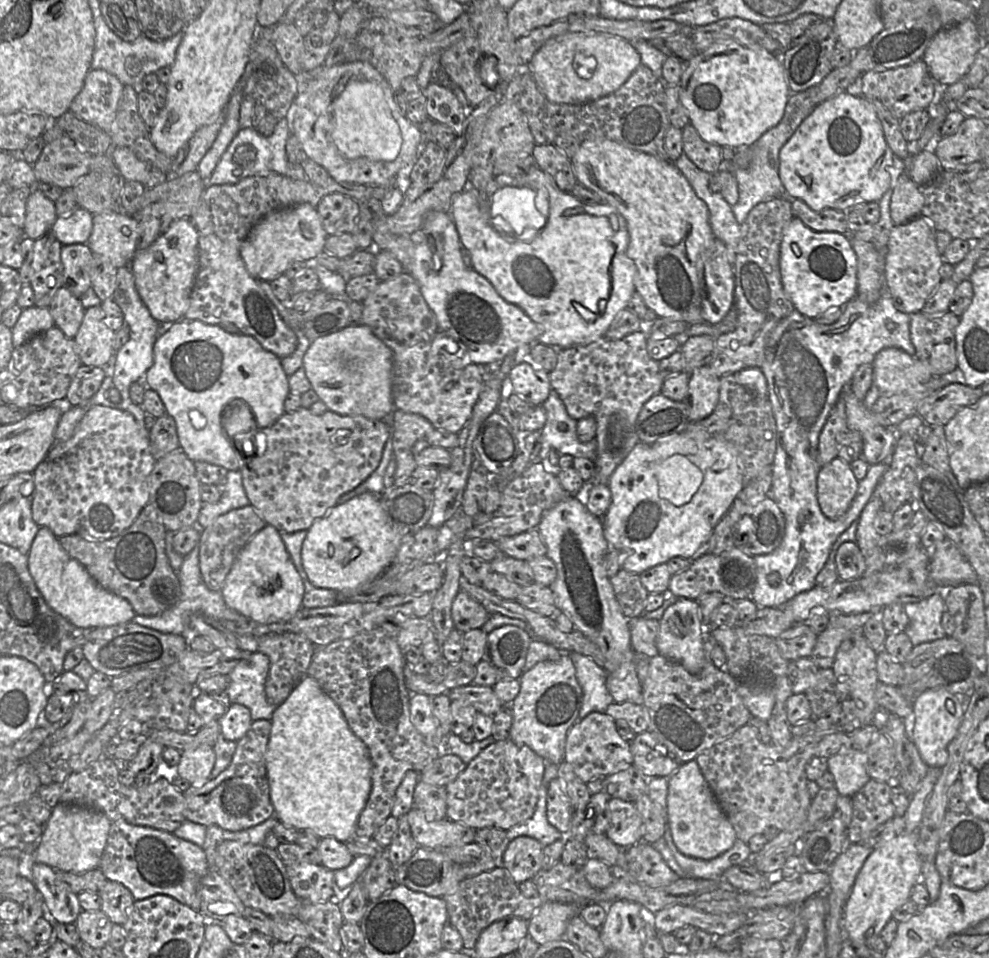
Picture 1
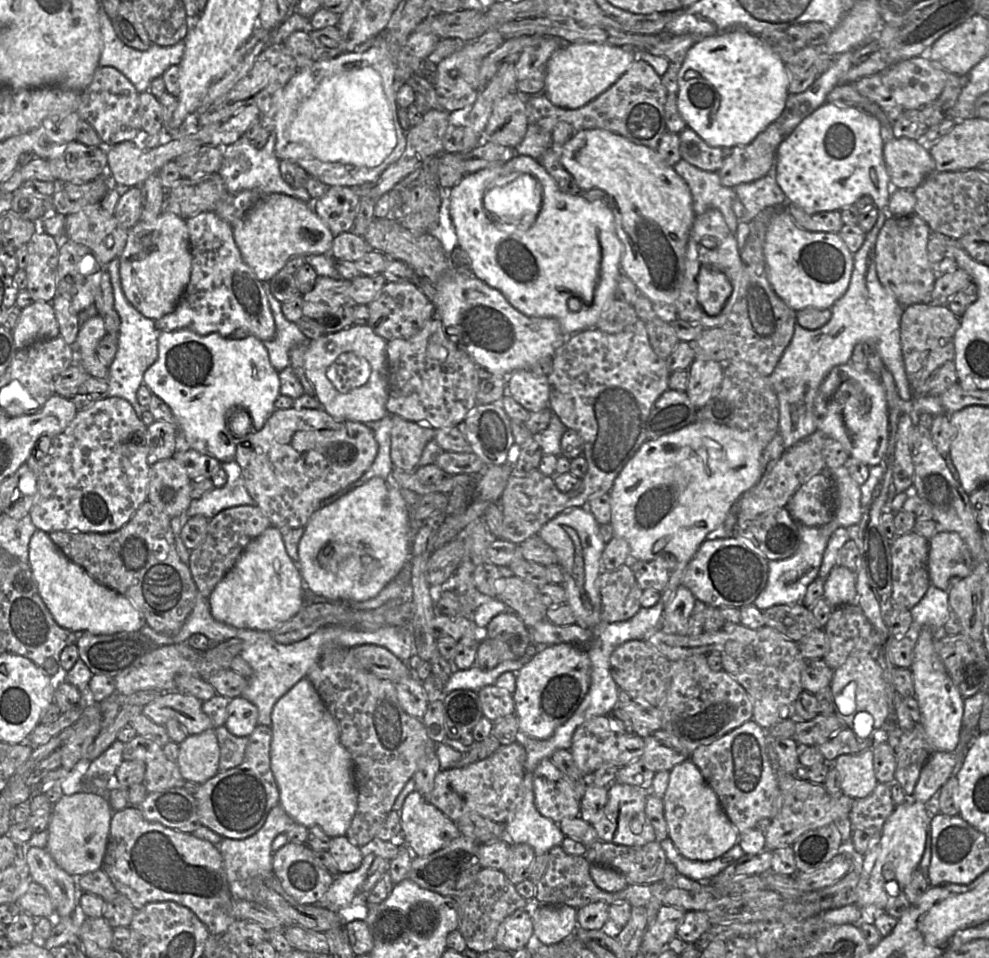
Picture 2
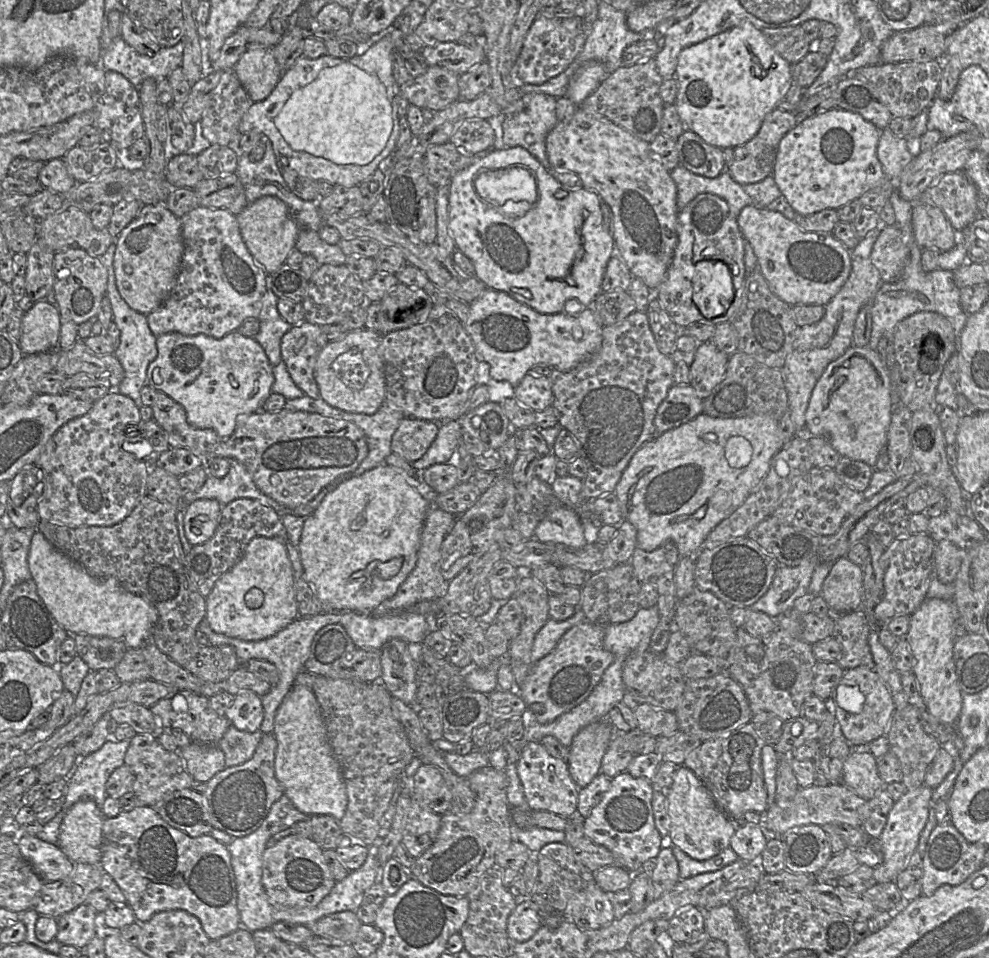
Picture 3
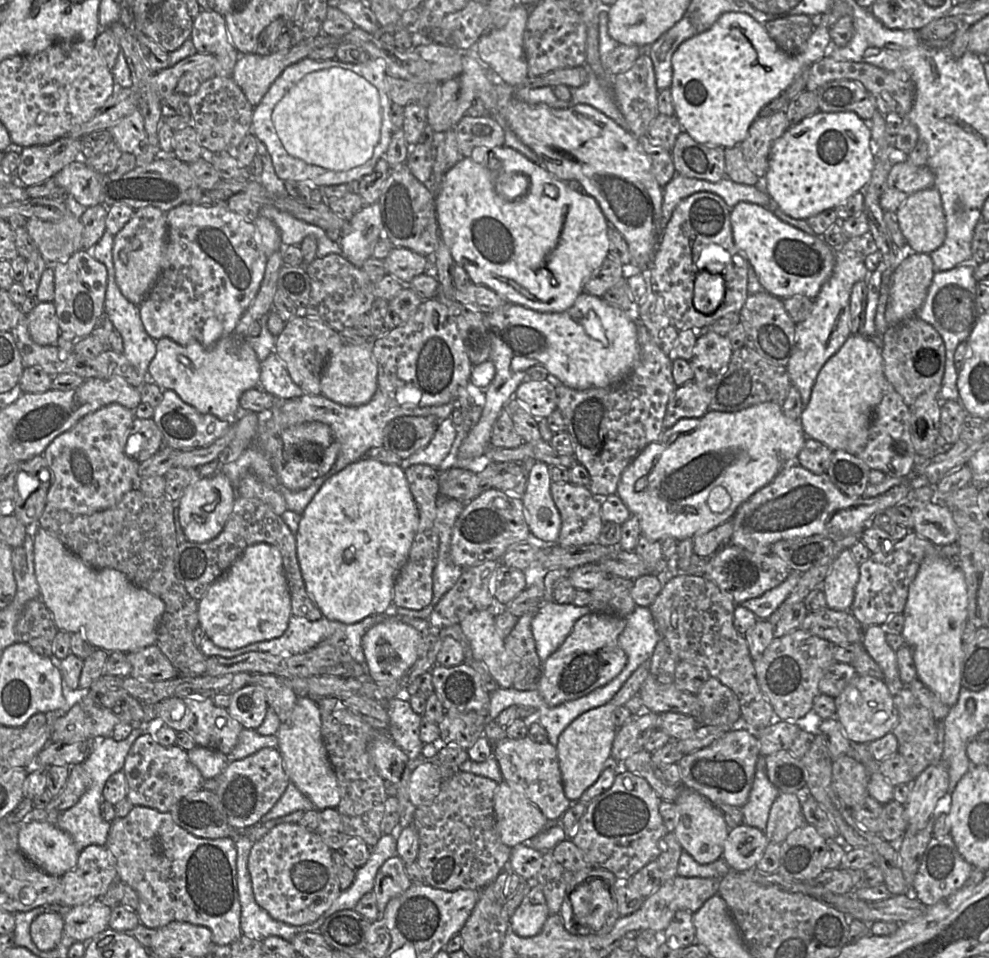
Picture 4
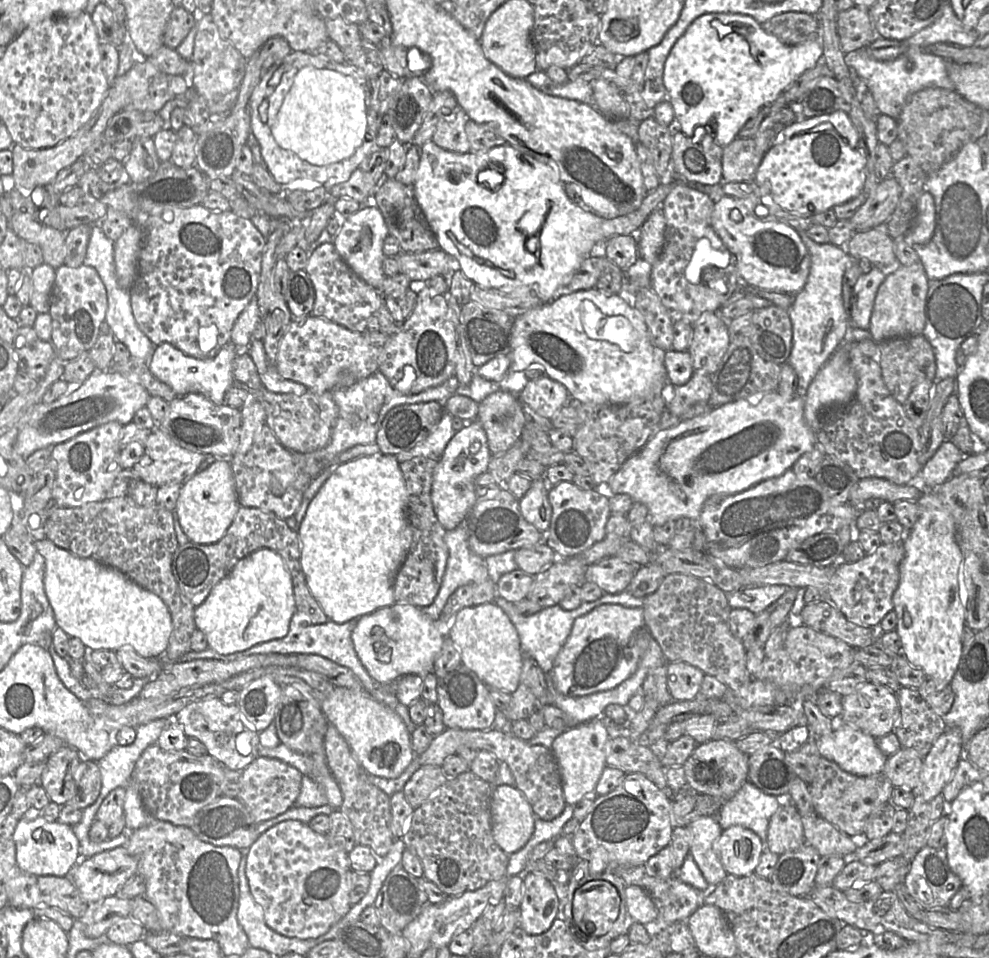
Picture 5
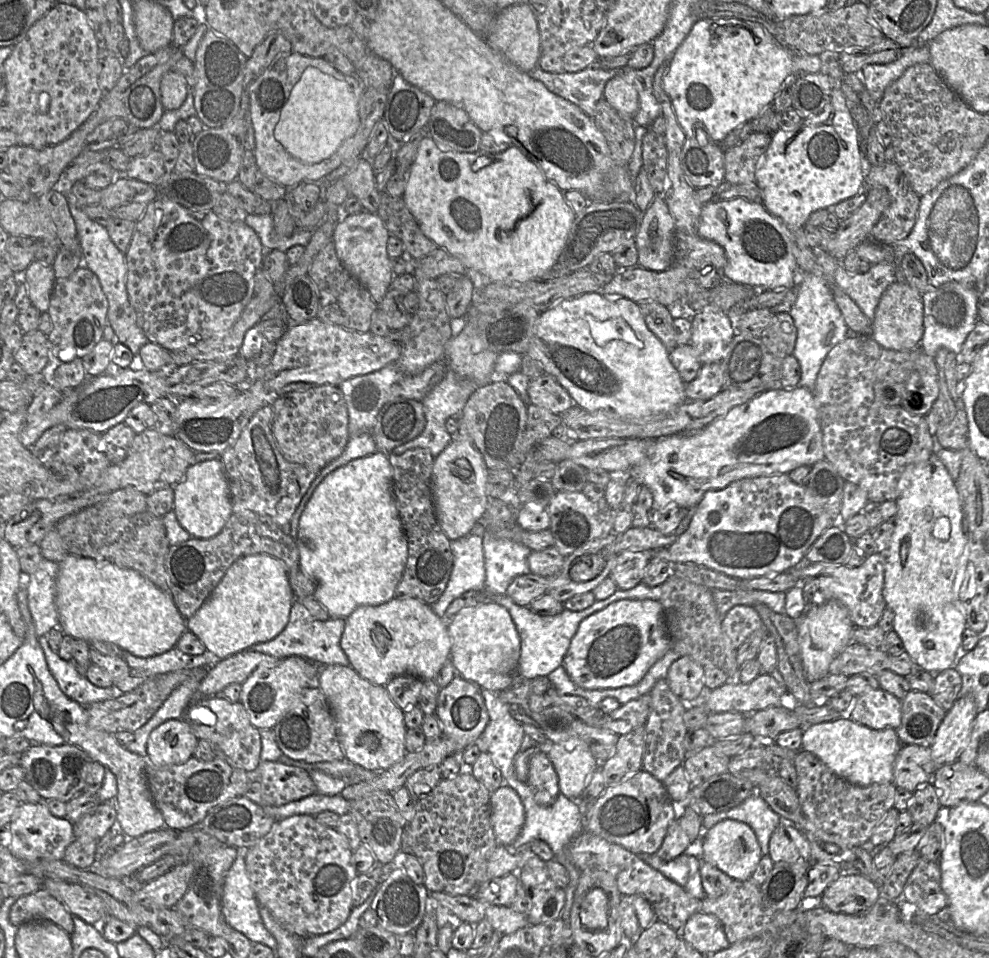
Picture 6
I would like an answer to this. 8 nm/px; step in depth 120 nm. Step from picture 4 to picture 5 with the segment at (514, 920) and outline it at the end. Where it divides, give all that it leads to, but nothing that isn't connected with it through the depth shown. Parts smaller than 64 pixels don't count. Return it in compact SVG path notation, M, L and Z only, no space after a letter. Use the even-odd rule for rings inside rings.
M539 872L523 875L523 898L519 926L530 935L542 934L559 917L559 900L554 886Z

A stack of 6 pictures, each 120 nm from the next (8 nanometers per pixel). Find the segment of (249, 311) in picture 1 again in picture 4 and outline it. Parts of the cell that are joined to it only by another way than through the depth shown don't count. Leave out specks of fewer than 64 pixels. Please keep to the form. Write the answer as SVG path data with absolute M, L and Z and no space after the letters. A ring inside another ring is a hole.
M183 203L166 212L167 246L160 276L139 305L141 321L154 339L169 338L180 345L199 342L211 347L220 338L234 333L236 325L256 297L268 257L262 250L260 233L252 220L217 205Z

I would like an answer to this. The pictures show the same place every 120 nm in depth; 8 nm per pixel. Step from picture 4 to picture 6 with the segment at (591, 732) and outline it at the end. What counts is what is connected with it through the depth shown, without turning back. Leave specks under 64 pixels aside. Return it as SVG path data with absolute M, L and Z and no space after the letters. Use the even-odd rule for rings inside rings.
M580 738L550 744L546 752L557 773L560 793L577 800L600 763Z

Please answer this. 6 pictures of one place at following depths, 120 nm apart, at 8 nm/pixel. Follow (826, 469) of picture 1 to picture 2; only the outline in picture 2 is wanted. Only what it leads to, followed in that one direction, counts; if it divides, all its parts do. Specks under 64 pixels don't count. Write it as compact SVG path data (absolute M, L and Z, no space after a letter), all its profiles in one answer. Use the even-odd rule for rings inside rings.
M844 466L828 470L833 480L835 507L832 520L821 527L821 533L831 537L838 527L850 528L858 525L863 508L860 485L851 477Z

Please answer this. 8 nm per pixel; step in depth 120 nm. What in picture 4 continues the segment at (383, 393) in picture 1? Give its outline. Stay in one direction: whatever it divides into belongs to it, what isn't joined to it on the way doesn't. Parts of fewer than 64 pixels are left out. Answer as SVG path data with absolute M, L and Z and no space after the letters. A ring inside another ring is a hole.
M345 343L338 352L331 355L320 379L320 392L329 400L346 407L358 407L367 404L378 389L378 367L373 357L373 345Z

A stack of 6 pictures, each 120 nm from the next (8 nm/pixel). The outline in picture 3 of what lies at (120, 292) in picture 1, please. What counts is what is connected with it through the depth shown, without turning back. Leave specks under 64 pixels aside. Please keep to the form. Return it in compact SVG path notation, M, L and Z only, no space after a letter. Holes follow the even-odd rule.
M111 244L106 252L98 257L108 272L106 296L109 298L113 313L113 321L120 330L120 343L114 355L124 369L124 378L116 389L119 393L130 397L135 404L142 404L141 389L147 383L147 369L149 364L157 357L158 349L156 336L152 333L147 322L147 315L137 312L125 302L118 291L114 274L114 255L116 245Z

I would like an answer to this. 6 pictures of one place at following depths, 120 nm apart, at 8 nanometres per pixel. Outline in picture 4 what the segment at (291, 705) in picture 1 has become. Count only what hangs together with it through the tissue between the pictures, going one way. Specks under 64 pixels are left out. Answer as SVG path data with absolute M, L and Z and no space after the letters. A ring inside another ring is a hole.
M298 696L291 716L280 723L276 733L278 750L290 782L308 797L319 811L337 809L340 803L338 780L329 761L321 727L321 713L316 701L308 696Z

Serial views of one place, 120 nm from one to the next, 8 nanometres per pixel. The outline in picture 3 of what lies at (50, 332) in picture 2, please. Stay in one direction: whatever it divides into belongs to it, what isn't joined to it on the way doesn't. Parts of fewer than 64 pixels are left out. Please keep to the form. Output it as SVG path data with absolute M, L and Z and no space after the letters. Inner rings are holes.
M53 288L45 299L36 301L27 312L24 312L19 340L19 346L23 354L34 354L59 349L60 329L61 316L56 306Z

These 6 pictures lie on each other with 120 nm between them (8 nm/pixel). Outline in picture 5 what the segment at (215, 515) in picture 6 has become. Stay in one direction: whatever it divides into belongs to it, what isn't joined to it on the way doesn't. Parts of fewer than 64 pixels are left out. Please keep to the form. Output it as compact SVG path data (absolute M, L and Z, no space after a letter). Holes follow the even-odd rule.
M217 459L203 471L196 472L182 484L175 512L188 539L196 544L218 542L226 533L241 505L230 460Z

